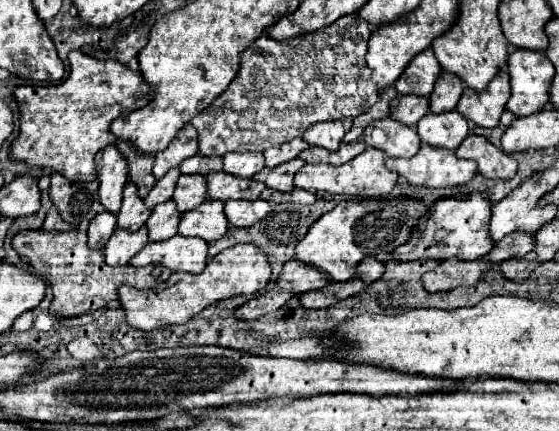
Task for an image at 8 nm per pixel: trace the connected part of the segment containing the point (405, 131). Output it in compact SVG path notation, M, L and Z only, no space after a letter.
M391 117L373 121L365 129L363 141L369 147L377 147L385 151L389 157L407 157L407 159L413 157L421 147L421 141L415 129L399 121L393 121Z

